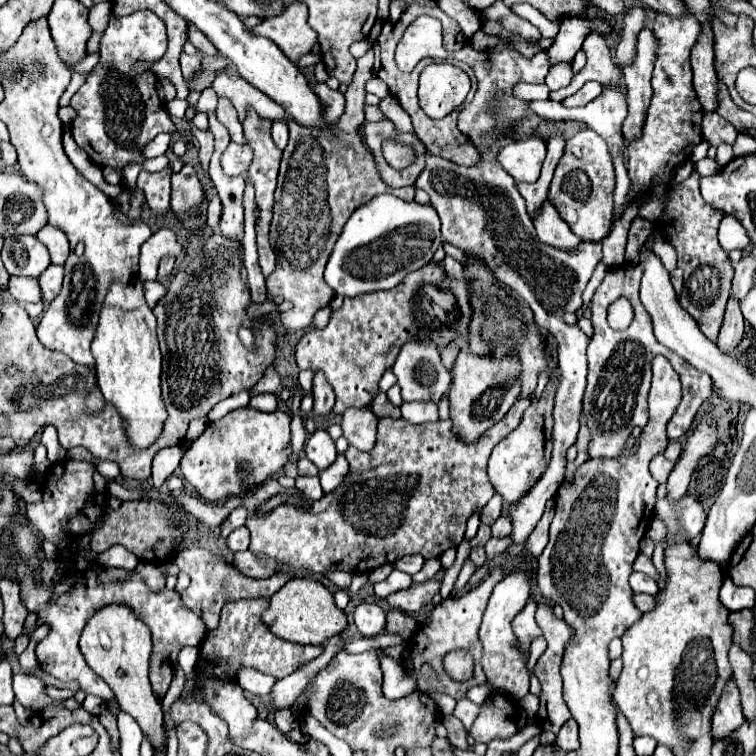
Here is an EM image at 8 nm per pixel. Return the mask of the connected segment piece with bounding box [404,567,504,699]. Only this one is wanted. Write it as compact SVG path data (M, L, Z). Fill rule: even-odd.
M494 567L474 589L470 589L466 595L462 597L456 597L456 599L446 599L444 603L440 603L438 607L432 609L432 619L430 623L426 625L420 625L418 633L408 641L408 649L412 651L410 659L404 663L406 671L410 675L414 675L418 679L418 689L420 691L440 691L440 693L448 693L456 699L464 699L466 691L474 685L480 685L480 683L486 683L486 677L482 673L482 667L480 667L480 641L478 641L478 629L480 629L480 623L482 623L482 615L486 611L486 603L488 603L488 597L494 589L494 585L498 581L502 581L504 577L504 571L500 567ZM454 649L466 649L474 659L474 675L472 679L464 681L464 683L456 683L452 679L448 679L448 673L444 671L444 655L448 651L454 651ZM424 663L430 663L432 669L436 671L436 679L430 681L430 679L420 679L420 667Z

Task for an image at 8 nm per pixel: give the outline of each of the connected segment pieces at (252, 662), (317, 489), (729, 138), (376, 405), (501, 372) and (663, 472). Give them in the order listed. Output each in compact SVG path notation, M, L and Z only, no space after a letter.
M242 599L226 603L222 607L216 631L208 631L204 643L200 643L200 659L196 663L196 669L188 675L180 699L186 699L200 691L200 679L196 679L196 671L200 671L200 675L212 675L220 681L236 681L238 671L250 667L282 679L324 651L324 645L298 645L276 637L260 619L264 607L268 607L268 599Z
M298 477L298 479L296 479L296 487L298 487L304 495L308 495L308 497L312 497L312 499L320 499L320 497L324 495L318 477Z
M704 113L702 131L704 131L704 139L708 139L710 145L714 145L714 147L718 147L722 141L732 145L736 141L736 137L738 137L734 127L716 113Z
M376 393L376 397L374 397L374 401L370 403L370 409L378 415L378 417L392 417L392 419L400 419L402 415L400 415L400 407L394 407L392 403L390 403L390 399L386 397L386 393Z
M460 351L452 371L452 385L448 393L454 433L458 433L466 441L474 441L486 429L498 423L520 395L518 375L520 375L520 361L516 359L516 355L496 359L490 355L472 355L468 351Z
M664 453L656 455L656 459L652 459L652 463L650 463L652 477L654 477L658 483L664 483L664 481L668 479L668 475L670 475L672 469L674 469L674 463L668 461L668 459L664 459Z

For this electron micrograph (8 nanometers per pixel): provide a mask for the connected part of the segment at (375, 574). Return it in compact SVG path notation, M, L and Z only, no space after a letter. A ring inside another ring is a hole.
M386 564L370 571L368 574L368 579L372 584L376 584L383 581L388 577L388 575L394 570L393 564Z

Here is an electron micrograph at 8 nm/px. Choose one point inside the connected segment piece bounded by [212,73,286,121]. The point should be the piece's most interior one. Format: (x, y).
(239, 91)

